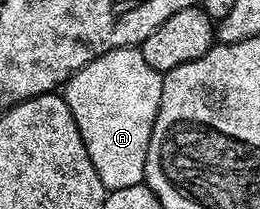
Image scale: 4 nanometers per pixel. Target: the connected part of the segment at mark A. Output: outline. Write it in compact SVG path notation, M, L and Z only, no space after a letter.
M139 47L115 48L82 66L63 85L64 101L70 106L70 114L74 114L74 122L78 126L78 134L82 134L82 142L86 146L86 154L90 154L90 162L94 170L98 170L98 178L102 178L102 186L108 191L126 190L126 186L138 186L145 183L146 154L150 150L150 138L154 130L154 118L158 114L158 106L162 102L163 75L149 66L146 58L142 58Z

